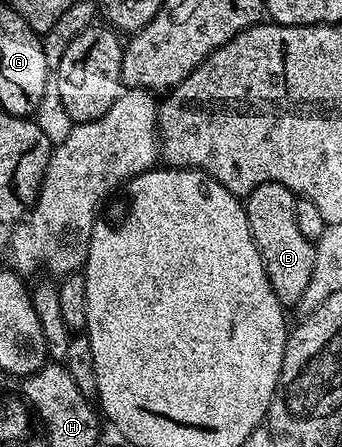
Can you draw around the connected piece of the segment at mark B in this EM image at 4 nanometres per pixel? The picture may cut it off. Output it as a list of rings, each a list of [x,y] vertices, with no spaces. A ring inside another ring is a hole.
[[[262,182],[262,186],[255,188],[243,201],[246,218],[250,222],[250,234],[258,246],[260,256],[264,259],[264,269],[270,278],[270,286],[274,290],[278,302],[285,306],[295,306],[302,298],[302,294],[306,294],[310,274],[314,274],[314,258],[316,257],[315,243],[310,236],[308,240],[307,234],[300,229],[300,220],[296,217],[296,203],[298,203],[296,193],[278,182]]]

